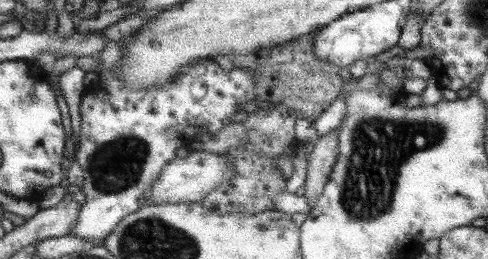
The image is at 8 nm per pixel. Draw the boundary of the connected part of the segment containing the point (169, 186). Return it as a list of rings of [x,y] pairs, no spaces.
[[[190,150],[186,158],[176,158],[162,169],[158,180],[150,186],[151,195],[147,197],[147,201],[142,201],[140,208],[164,203],[200,203],[216,186],[220,186],[222,182],[230,180],[232,174],[234,174],[234,165],[228,159],[220,157],[219,154]]]

